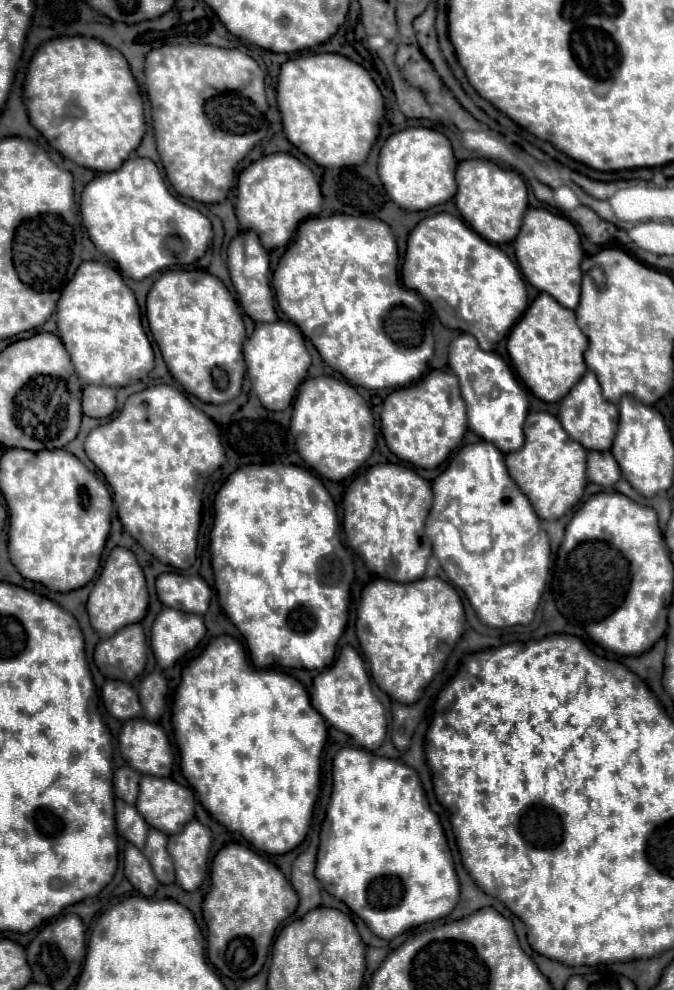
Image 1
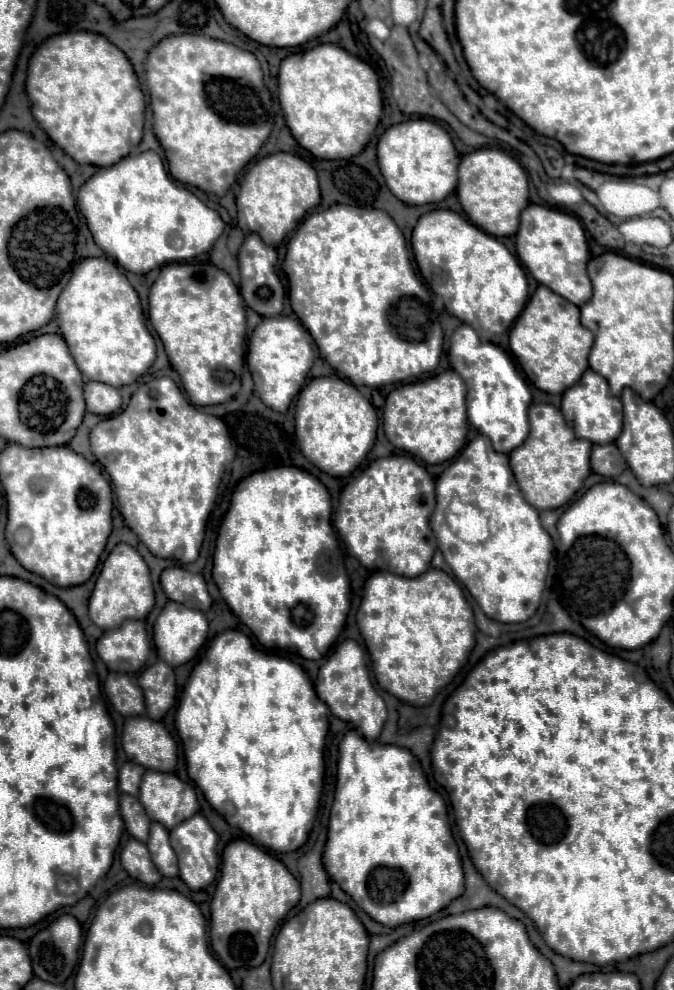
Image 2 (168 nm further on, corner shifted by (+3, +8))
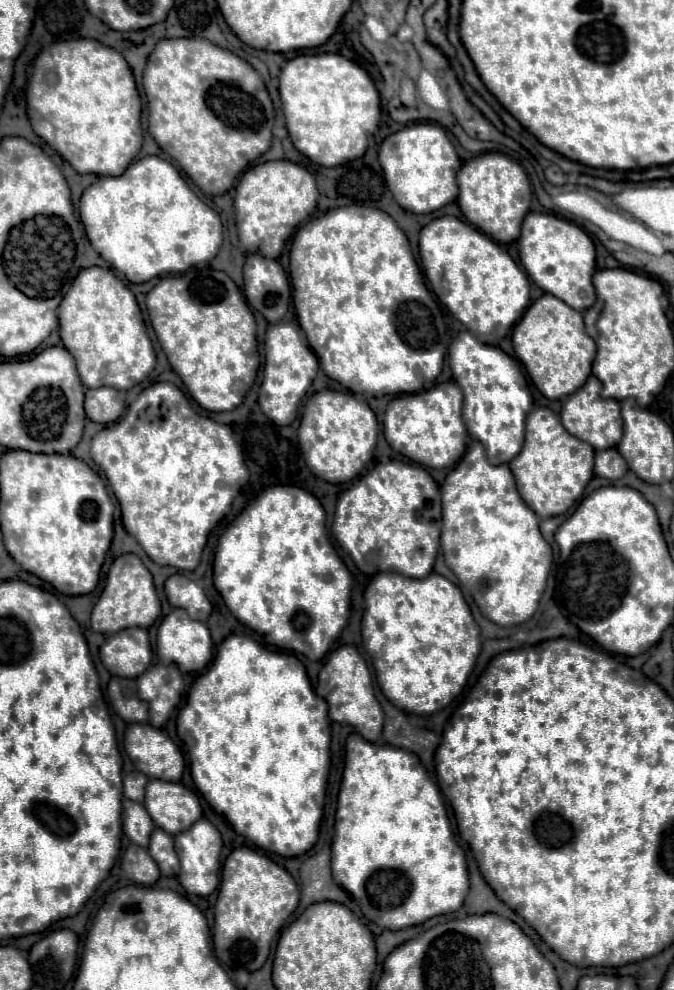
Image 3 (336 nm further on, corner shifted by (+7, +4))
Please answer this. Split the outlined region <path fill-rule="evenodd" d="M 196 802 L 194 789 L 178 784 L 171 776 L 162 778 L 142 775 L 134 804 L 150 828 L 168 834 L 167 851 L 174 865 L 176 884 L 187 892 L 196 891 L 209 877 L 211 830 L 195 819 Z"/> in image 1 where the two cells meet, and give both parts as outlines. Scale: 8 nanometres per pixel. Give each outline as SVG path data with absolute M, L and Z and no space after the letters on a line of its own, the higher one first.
M142 775L139 783L139 793L134 805L150 828L172 835L179 833L182 827L185 827L189 821L195 819L196 802L197 797L194 789L178 784L171 776L162 778Z
M193 819L176 834L168 835L167 851L171 856L176 884L194 892L209 877L211 830Z

